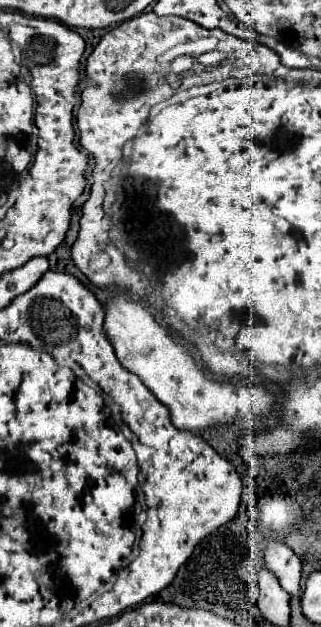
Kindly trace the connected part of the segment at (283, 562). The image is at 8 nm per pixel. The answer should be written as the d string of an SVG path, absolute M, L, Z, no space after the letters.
M272 541L266 547L266 569L276 575L282 589L290 593L292 597L300 593L300 577L302 577L302 565L300 559L292 549L288 549L284 543Z

